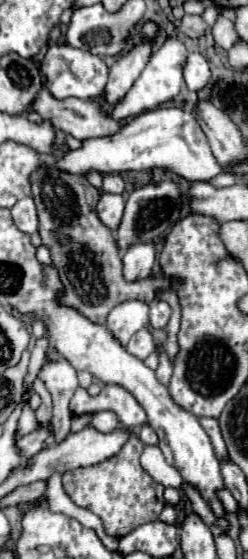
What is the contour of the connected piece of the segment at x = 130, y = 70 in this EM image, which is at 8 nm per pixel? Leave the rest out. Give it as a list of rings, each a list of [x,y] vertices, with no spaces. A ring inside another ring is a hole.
[[[145,20],[141,26],[141,42],[135,44],[127,54],[123,54],[109,70],[109,82],[105,88],[105,98],[109,104],[119,102],[133,82],[143,72],[145,64],[151,58],[153,52],[153,40],[159,34],[159,26],[153,20]]]

